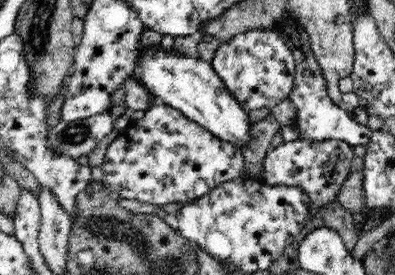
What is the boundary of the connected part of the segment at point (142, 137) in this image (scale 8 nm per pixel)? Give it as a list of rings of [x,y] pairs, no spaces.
[[[157,99],[140,121],[130,121],[108,145],[100,167],[103,181],[121,198],[161,206],[189,202],[209,193],[214,187],[244,175],[244,164],[239,146],[215,137],[184,113]]]

